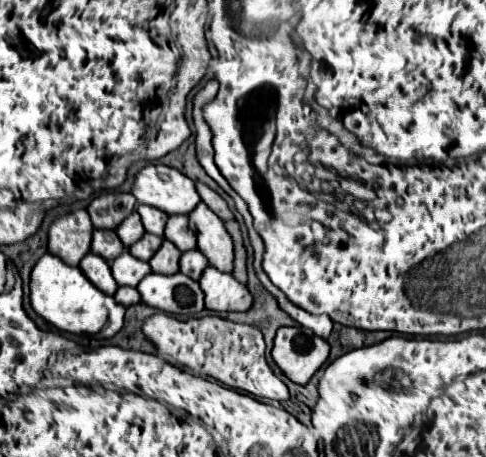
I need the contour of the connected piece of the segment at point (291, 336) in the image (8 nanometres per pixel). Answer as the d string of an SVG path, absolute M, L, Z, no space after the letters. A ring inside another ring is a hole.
M301 326L279 328L271 356L287 378L297 384L307 384L327 360L329 344Z

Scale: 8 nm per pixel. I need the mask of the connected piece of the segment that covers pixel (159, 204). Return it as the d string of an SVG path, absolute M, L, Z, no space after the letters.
M149 164L139 170L131 194L139 204L155 206L167 214L189 214L201 200L191 178L163 164Z

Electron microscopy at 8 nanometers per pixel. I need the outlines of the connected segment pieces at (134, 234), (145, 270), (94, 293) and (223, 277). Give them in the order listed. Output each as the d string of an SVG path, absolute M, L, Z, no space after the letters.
M131 212L117 228L115 228L119 240L125 244L125 248L129 248L133 242L137 242L141 236L143 236L143 224L141 224L141 218L137 212Z
M127 250L111 260L111 272L113 278L119 282L119 286L137 286L141 282L143 276L147 276L151 272L151 266L139 258L133 258Z
M49 252L43 254L33 266L29 288L33 310L61 332L99 334L105 328L105 336L109 338L115 336L123 326L125 306L119 306L119 302L115 302L113 296L103 294L99 288L95 288L79 268L67 266L61 258Z
M207 266L199 278L205 294L205 308L215 312L245 312L251 308L253 298L245 284L237 282L231 274Z

